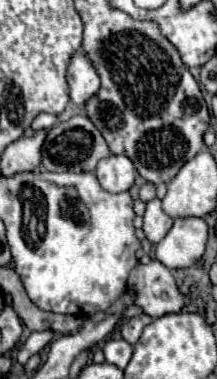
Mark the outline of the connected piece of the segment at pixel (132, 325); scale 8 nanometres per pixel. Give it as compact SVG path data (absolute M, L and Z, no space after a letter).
M146 313L136 315L136 317L128 319L128 321L124 321L124 325L122 325L120 333L122 333L122 337L124 337L128 343L132 343L132 345L134 345L134 343L140 339L142 329L144 329L148 323L152 323L152 317L150 317L150 315L146 315Z

